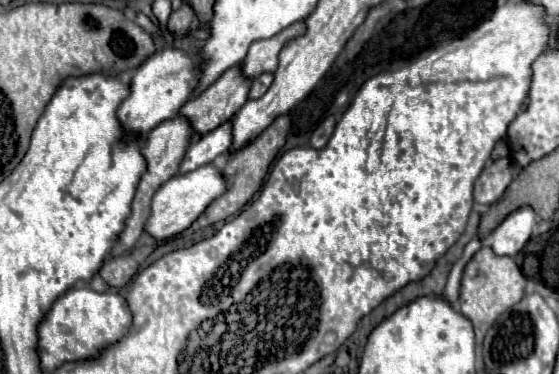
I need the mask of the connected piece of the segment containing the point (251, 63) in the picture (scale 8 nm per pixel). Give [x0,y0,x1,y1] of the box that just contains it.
[238,20,306,78]

